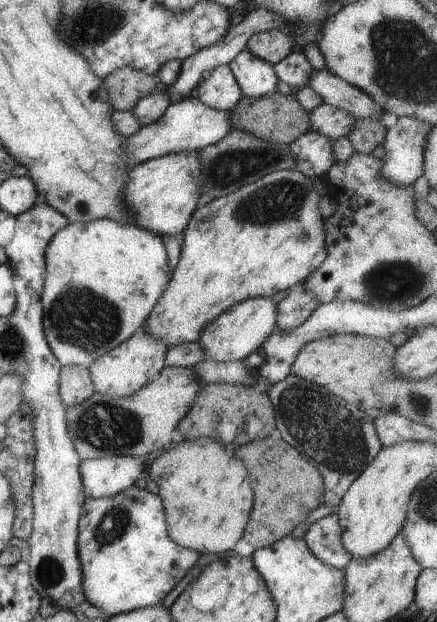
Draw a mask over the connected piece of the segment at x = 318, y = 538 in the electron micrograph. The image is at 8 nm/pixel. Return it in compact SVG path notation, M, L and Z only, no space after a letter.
M336 513L310 523L303 539L316 558L338 570L345 570L352 558L352 554L342 546L342 530Z

